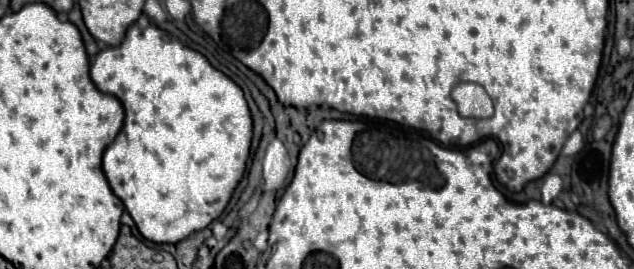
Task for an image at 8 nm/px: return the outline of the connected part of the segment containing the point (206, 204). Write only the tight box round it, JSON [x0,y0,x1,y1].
[91,23,253,243]

